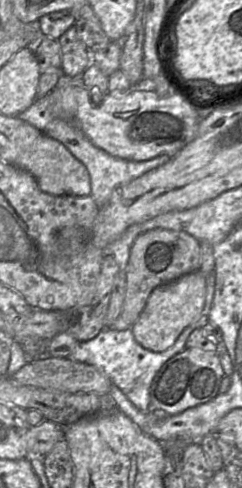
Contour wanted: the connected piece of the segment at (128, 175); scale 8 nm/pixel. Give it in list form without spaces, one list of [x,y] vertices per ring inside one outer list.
[[[60,84],[45,97],[37,98],[28,109],[17,117],[33,125],[46,136],[62,143],[72,153],[72,155],[87,168],[91,181],[90,196],[99,208],[102,208],[108,203],[113,192],[118,187],[128,184],[134,179],[170,160],[170,156],[163,154],[153,159],[141,162],[128,161],[114,157],[96,147],[75,123],[74,119],[63,109],[63,90],[65,89],[64,87],[61,87]]]

